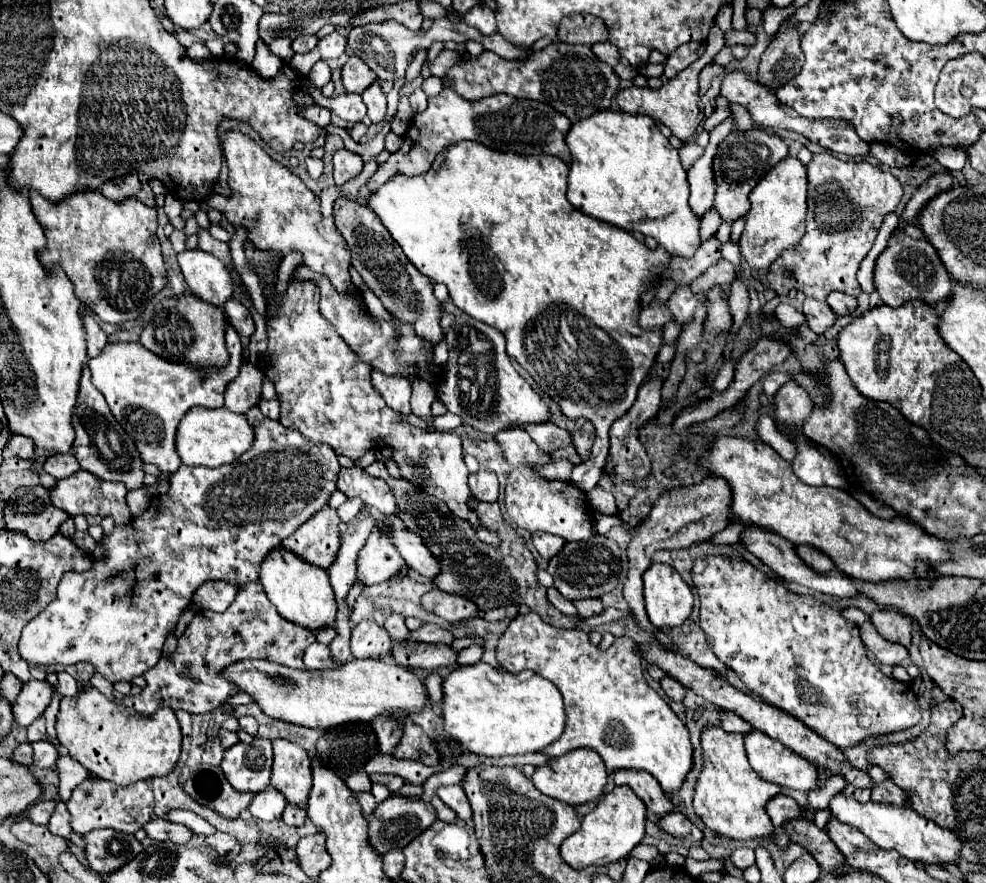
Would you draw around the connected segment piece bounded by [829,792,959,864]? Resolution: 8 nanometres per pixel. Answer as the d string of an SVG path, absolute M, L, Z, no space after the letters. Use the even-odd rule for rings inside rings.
M837 792L829 802L829 810L843 824L855 826L859 832L863 832L879 848L897 850L901 856L913 862L923 860L927 864L947 864L947 862L955 864L959 860L959 838L951 830L939 828L939 824L935 824L933 820L919 816L911 808L899 808L895 804L873 802L873 800L861 804L853 796L847 796L845 792Z

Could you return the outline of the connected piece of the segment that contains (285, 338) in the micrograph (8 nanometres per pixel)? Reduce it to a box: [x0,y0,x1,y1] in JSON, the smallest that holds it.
[259,276,499,548]

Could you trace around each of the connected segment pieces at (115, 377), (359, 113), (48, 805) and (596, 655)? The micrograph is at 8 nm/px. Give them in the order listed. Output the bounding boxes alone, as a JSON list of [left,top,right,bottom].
[[89,326,248,474],[311,88,367,122],[27,800,55,826],[497,612,693,794]]

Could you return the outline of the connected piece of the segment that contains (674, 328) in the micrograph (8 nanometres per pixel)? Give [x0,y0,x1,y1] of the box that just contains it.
[663,320,683,345]

